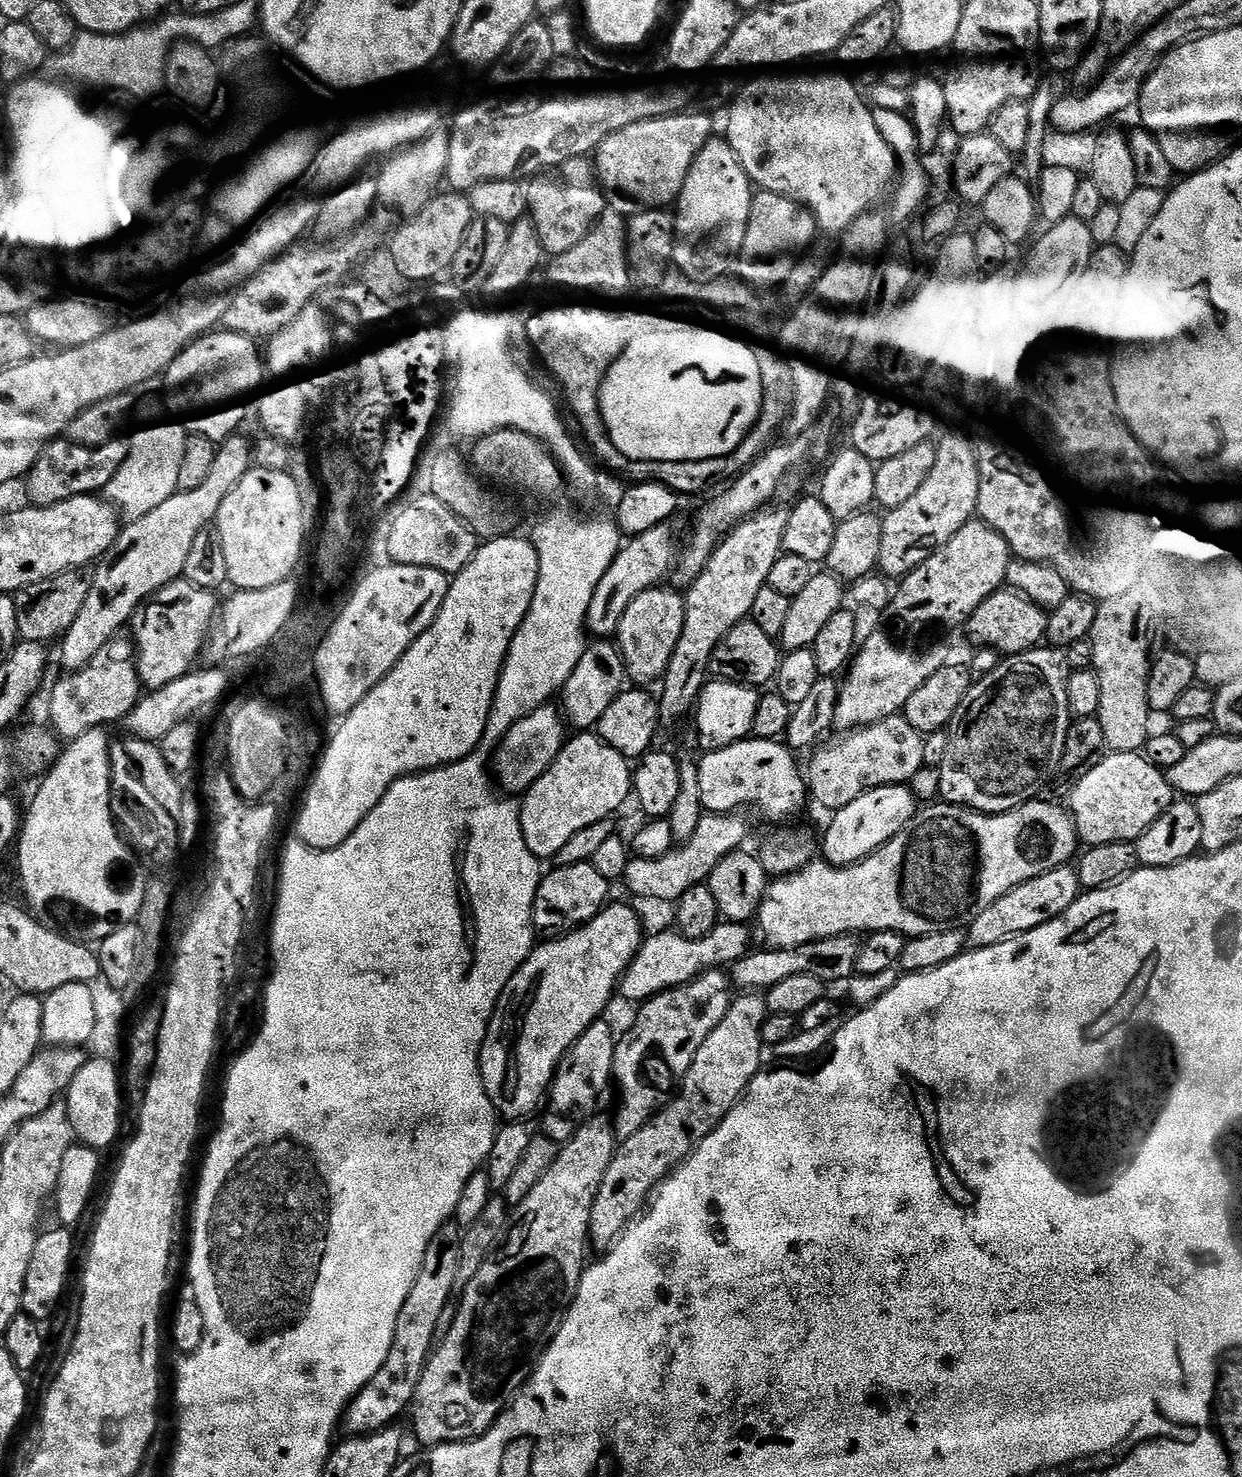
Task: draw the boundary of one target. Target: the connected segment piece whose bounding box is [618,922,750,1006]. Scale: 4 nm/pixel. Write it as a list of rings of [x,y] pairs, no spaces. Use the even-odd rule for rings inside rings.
[[[721,922],[701,940],[687,940],[676,930],[654,933],[649,940],[647,937],[641,943],[635,958],[632,959],[632,965],[620,977],[619,999],[633,1000],[636,1006],[640,1006],[664,992],[673,992],[676,988],[693,984],[706,970],[724,970],[737,964],[750,952],[748,930],[742,924]]]

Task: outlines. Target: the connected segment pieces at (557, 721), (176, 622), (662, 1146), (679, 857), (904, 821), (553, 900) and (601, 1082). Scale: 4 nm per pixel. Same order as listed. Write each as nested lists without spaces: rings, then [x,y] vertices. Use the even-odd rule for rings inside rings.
[[[552,707],[539,708],[526,718],[514,722],[514,726],[510,726],[510,730],[500,741],[490,768],[501,793],[512,798],[523,797],[524,793],[534,786],[534,782],[538,782],[538,778],[542,778],[542,774],[546,774],[546,770],[550,770],[550,766],[564,748],[566,721],[561,709]]]
[[[160,598],[153,599],[136,613],[135,624],[134,659],[136,670],[140,674],[140,683],[145,689],[164,688],[176,680],[181,680],[197,667],[196,659],[203,648],[205,651],[209,632],[207,622],[200,620],[196,613],[194,601],[176,600],[173,604],[163,604]]]
[[[760,994],[740,995],[744,996],[737,995],[733,999],[726,1018],[722,1018],[722,1022],[718,1022],[714,1034],[710,1034],[710,1038],[706,1038],[706,1042],[702,1042],[702,1050],[698,1050],[698,1054],[694,1054],[694,1062],[684,1073],[682,1083],[671,1103],[657,1112],[646,1126],[642,1126],[642,1130],[638,1130],[638,1134],[623,1140],[616,1151],[612,1153],[612,1161],[602,1178],[602,1186],[598,1186],[598,1194],[594,1198],[594,1206],[590,1210],[588,1235],[593,1249],[595,1247],[600,1248],[599,1250],[611,1249],[612,1245],[624,1235],[625,1228],[641,1215],[649,1197],[659,1189],[663,1181],[668,1179],[673,1170],[679,1168],[691,1156],[692,1149],[723,1122],[726,1114],[740,1101],[740,1097],[744,1095],[744,1091],[748,1089],[752,1079],[762,1071],[760,1051],[765,1051],[766,1045],[761,1036],[761,1028],[770,1012],[768,1001]]]
[[[740,814],[705,815],[694,836],[685,844],[679,845],[675,851],[669,850],[660,860],[629,859],[622,881],[623,887],[628,887],[629,894],[640,900],[657,900],[660,904],[675,905],[682,894],[686,894],[686,890],[705,883],[714,868],[731,852],[739,852],[745,847],[748,824],[742,817]]]
[[[893,786],[875,788],[864,792],[850,806],[835,813],[824,832],[824,856],[833,869],[851,868],[853,864],[868,859],[884,844],[889,844],[899,832],[913,823],[918,800],[912,795],[911,787]]]
[[[591,862],[587,864],[569,864],[560,866],[541,879],[536,897],[534,898],[534,910],[532,911],[532,925],[537,933],[546,935],[548,938],[556,938],[561,934],[575,932],[589,924],[596,915],[606,907],[609,899],[609,881],[604,880]]]
[[[604,1018],[594,1021],[586,1030],[586,1034],[576,1040],[576,1045],[568,1051],[556,1069],[555,1087],[568,1089],[565,1092],[551,1093],[552,1104],[556,1108],[549,1110],[548,1117],[544,1120],[544,1132],[552,1140],[571,1140],[576,1134],[576,1129],[585,1123],[587,1116],[584,1115],[595,1110],[600,1095],[607,1090],[608,1084],[610,1088],[613,1083],[612,1067],[618,1040],[615,1035],[612,1037],[612,1028],[606,1021]]]

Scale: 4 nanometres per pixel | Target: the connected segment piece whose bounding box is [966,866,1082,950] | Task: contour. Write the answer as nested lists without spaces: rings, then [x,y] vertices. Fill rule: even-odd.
[[[1065,866],[1055,874],[1028,880],[998,898],[998,902],[994,902],[982,914],[978,914],[978,918],[974,918],[974,922],[966,929],[967,947],[972,950],[984,949],[1001,944],[1003,940],[1011,940],[1013,936],[1023,936],[1025,932],[1034,930],[1070,910],[1081,892],[1080,879],[1076,876],[1076,868],[1072,866]]]

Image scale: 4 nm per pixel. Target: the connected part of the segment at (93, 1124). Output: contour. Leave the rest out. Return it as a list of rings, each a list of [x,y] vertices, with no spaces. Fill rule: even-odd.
[[[85,1059],[69,1082],[66,1093],[68,1121],[72,1123],[75,1139],[81,1145],[97,1150],[110,1147],[120,1132],[122,1076],[114,1064],[111,1059]]]

